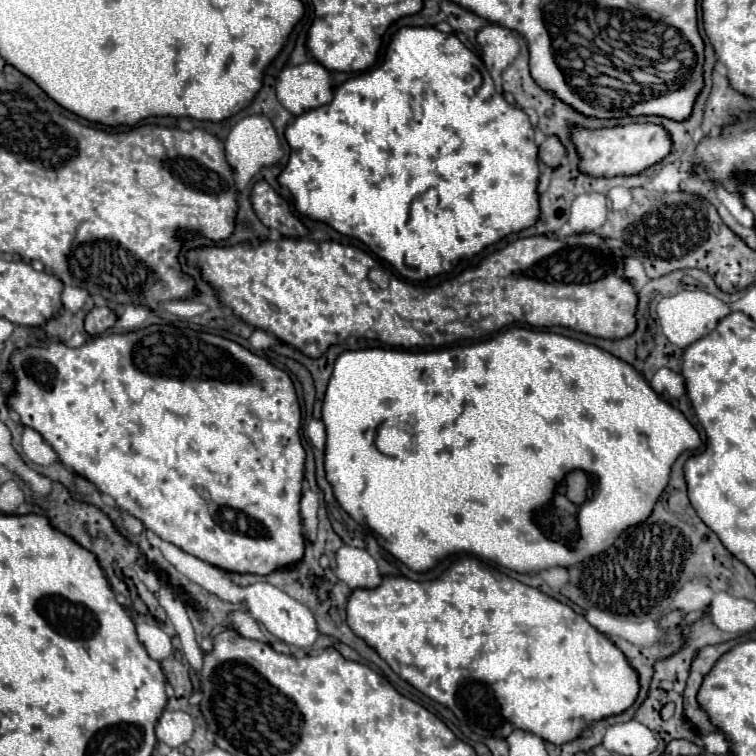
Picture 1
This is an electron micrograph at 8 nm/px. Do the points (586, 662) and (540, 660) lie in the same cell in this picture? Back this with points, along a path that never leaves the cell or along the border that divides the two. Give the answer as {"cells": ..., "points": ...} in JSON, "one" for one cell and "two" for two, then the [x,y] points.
{"cells":"one","points":[[564,660]]}

